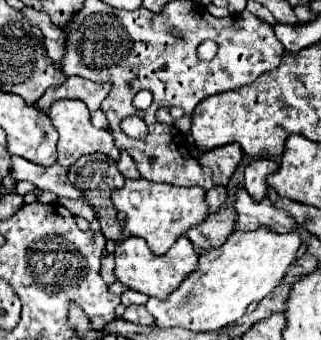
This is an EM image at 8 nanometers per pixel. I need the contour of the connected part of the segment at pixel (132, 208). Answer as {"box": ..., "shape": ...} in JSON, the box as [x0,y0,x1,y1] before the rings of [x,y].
{"box":[113,179,209,255],"shape":[[[127,179],[125,187],[113,191],[113,205],[127,215],[125,229],[149,243],[155,255],[163,255],[169,247],[185,235],[191,227],[203,223],[209,215],[203,187],[173,187],[167,183],[153,183],[147,179]]]}

